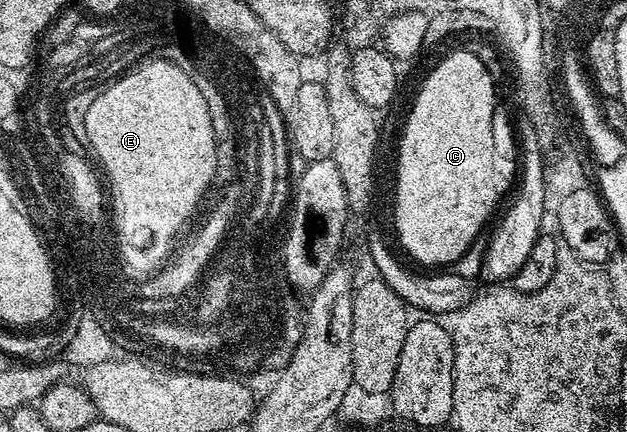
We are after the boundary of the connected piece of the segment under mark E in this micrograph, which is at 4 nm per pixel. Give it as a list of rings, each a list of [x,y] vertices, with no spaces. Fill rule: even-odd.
[[[174,60],[150,61],[102,90],[85,118],[85,141],[99,156],[98,164],[104,165],[115,180],[118,228],[125,236],[127,258],[134,265],[142,261],[159,267],[165,261],[163,253],[170,254],[176,248],[175,236],[194,219],[211,180],[216,180],[218,151],[209,107],[193,79]]]

